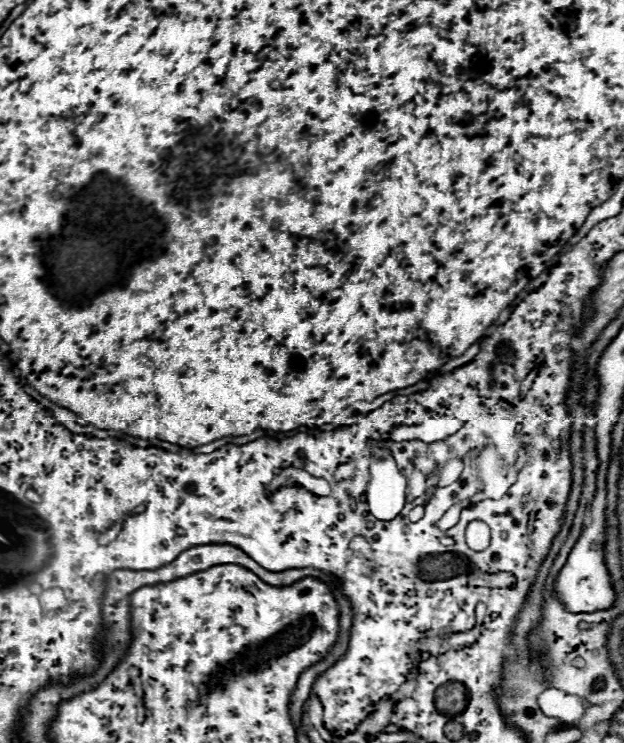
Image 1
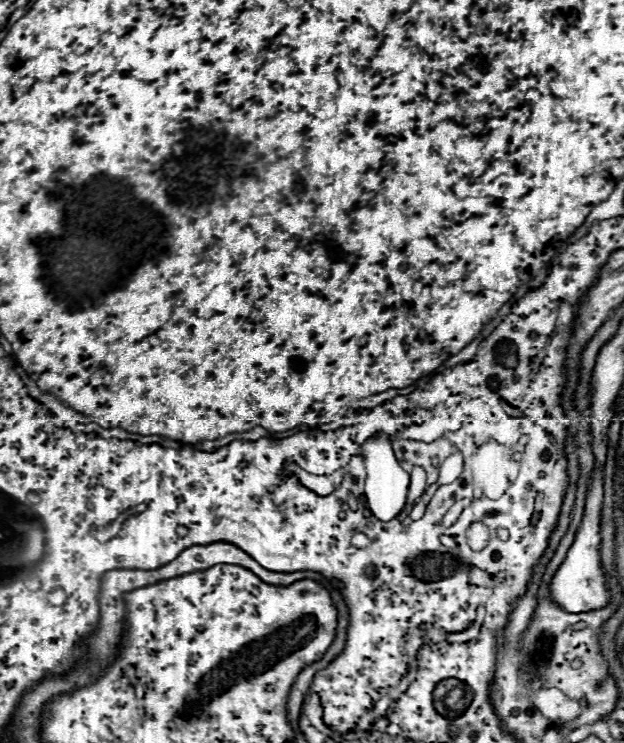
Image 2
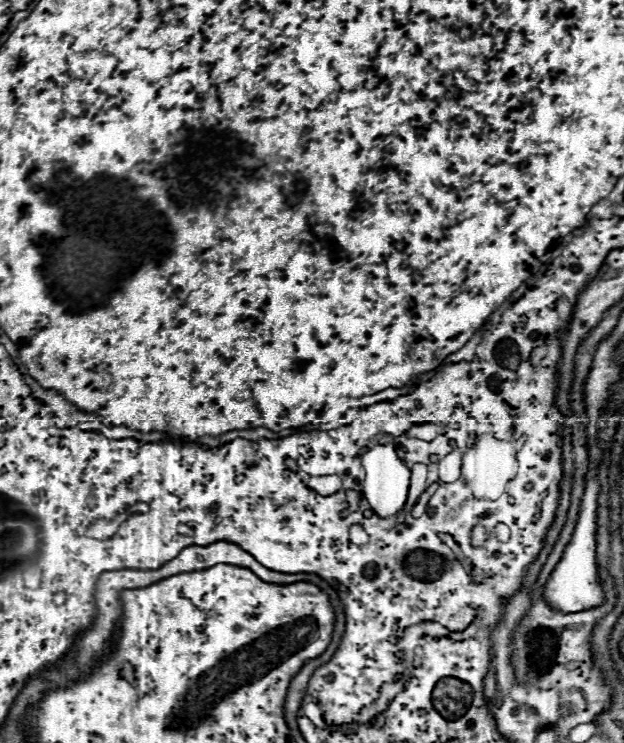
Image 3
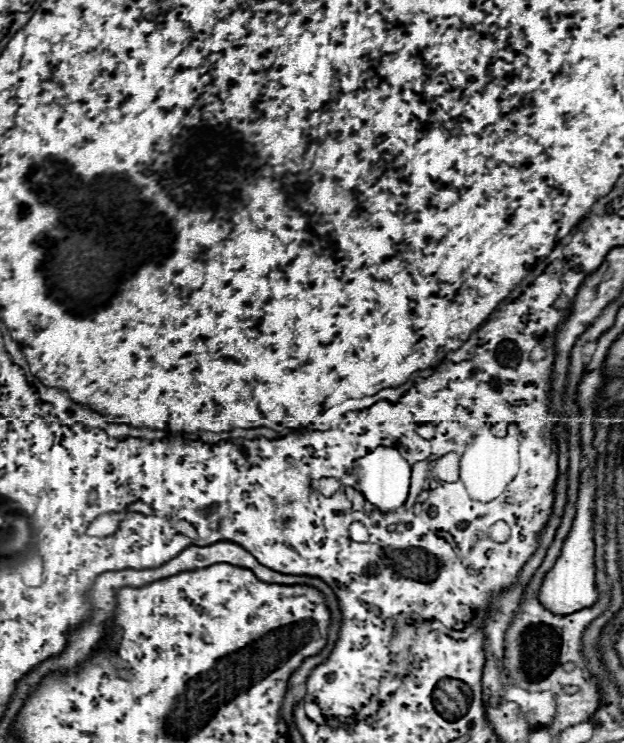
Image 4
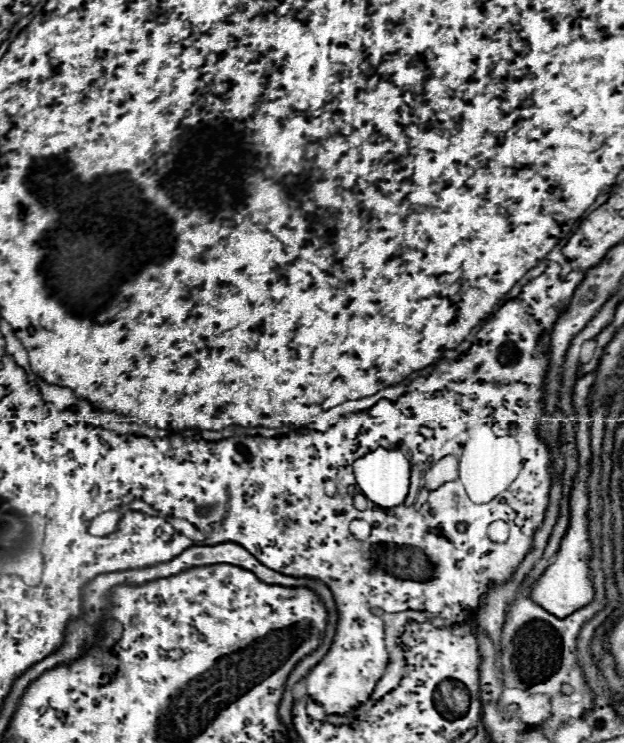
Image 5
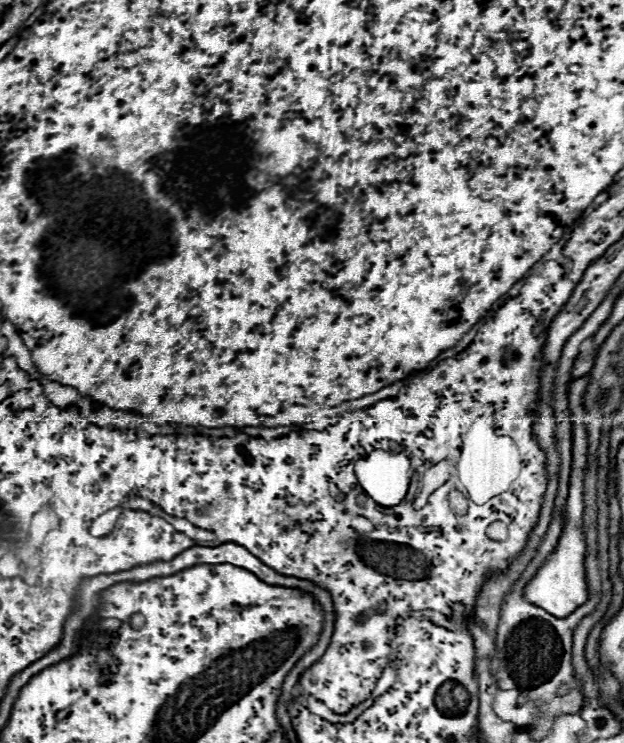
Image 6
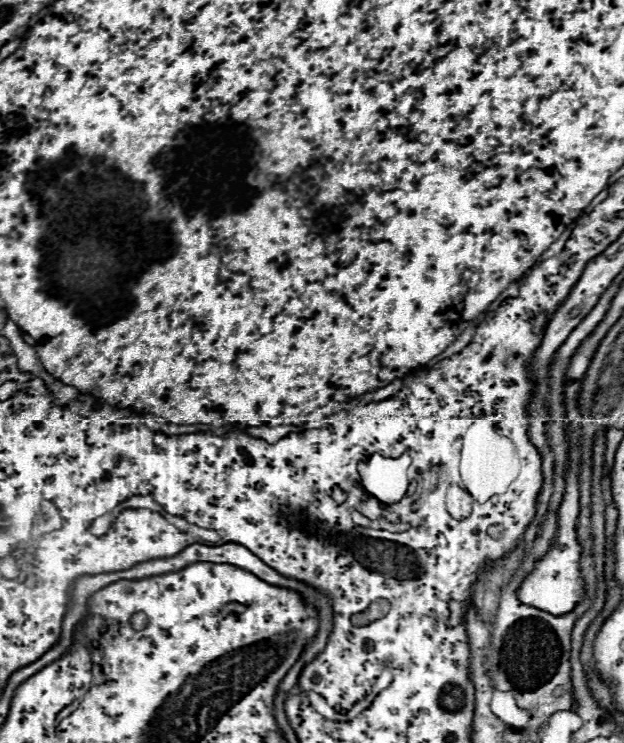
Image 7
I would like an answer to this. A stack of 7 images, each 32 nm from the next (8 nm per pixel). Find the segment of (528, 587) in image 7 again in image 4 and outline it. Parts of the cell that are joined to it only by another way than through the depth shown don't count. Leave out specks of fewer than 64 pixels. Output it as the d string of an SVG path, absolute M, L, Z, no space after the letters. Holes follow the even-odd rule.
M580 482L578 498L576 498L576 514L572 522L572 530L564 540L562 552L554 566L544 576L540 588L536 590L536 598L550 612L558 616L566 616L588 608L596 602L598 592L594 588L594 542L592 542L592 522L586 522L586 482Z

